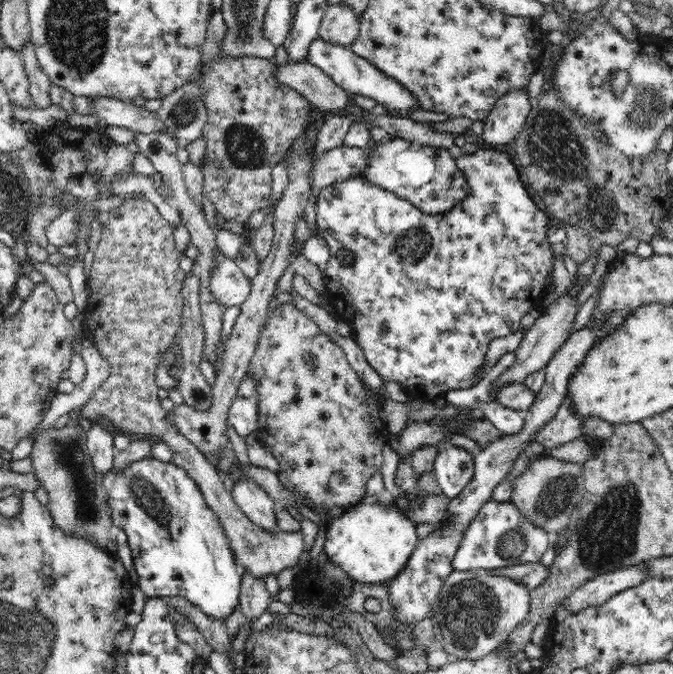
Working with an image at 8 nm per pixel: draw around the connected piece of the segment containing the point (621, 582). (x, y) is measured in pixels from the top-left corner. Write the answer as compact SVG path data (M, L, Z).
M641 564L618 568L614 572L599 574L586 581L578 590L563 601L563 608L569 612L580 612L590 606L604 604L612 595L625 588L638 586L641 582L651 578L647 570L641 568Z

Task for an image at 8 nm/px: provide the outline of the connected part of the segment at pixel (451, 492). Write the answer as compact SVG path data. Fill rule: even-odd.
M445 445L434 460L433 473L442 494L457 497L471 482L474 474L474 452L464 447Z

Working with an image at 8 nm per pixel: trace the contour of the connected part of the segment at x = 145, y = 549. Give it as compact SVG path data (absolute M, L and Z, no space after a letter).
M154 457L131 462L121 471L114 471L112 466L102 480L113 526L126 533L133 567L138 574L136 585L144 592L144 598L184 597L200 607L208 617L225 622L239 604L241 571L224 527L206 503L195 480L176 464Z

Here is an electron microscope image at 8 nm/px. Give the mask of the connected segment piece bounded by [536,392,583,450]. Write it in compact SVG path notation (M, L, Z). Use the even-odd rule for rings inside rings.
M569 394L564 396L562 406L538 432L536 432L536 441L538 441L546 450L562 446L583 435L582 420L580 420L571 408L571 398Z

